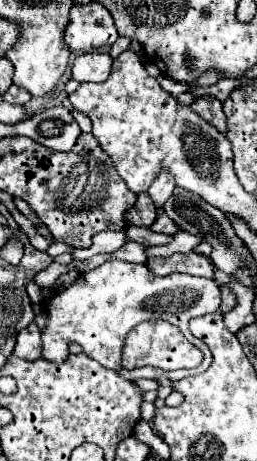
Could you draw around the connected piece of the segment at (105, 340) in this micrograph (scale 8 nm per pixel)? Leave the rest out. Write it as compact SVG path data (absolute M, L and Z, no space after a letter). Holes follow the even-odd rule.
M109 260L97 266L95 270L89 270L85 274L79 274L77 282L69 288L55 290L53 298L47 302L47 328L43 332L43 358L51 362L63 362L69 356L67 344L77 342L87 356L101 362L105 368L117 370L121 378L135 381L137 378L157 378L159 374L167 376L169 380L179 380L197 372L205 372L213 360L207 344L203 344L199 338L195 338L189 332L189 320L205 316L209 312L215 312L221 304L221 292L219 284L211 278L199 278L199 276L187 276L187 274L169 274L165 278L159 278L155 274L149 274L149 268L145 264L133 264L123 260ZM161 318L171 324L175 324L189 342L193 342L203 352L203 362L195 370L185 372L159 372L159 368L145 366L127 370L121 366L123 360L123 344L125 336L143 320Z

